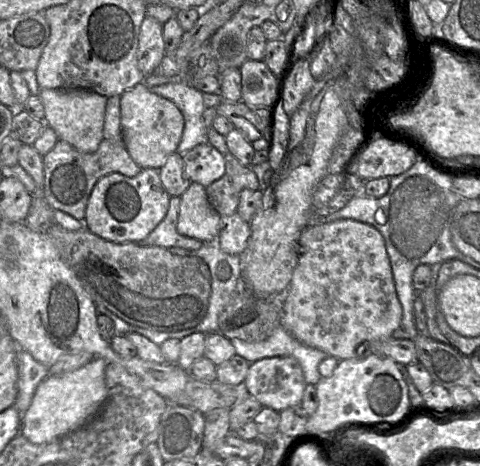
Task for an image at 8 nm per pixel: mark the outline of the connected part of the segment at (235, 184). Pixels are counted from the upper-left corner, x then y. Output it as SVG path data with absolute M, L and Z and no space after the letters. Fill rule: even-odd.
M226 153L225 173L206 188L208 200L221 216L237 210L242 190L259 190L259 181L250 166L242 165L231 153Z

